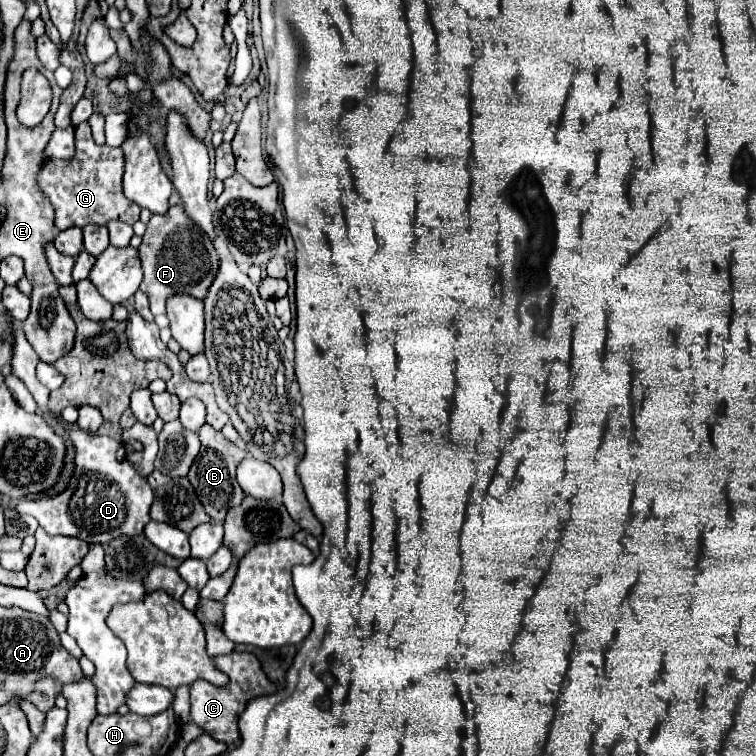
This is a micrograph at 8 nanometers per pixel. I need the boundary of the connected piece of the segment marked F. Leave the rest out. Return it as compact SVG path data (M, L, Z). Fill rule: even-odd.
M181 205L169 207L165 215L153 215L147 223L147 231L143 235L143 243L139 245L139 257L143 263L143 283L141 289L149 295L151 313L165 313L165 301L171 295L185 293L197 299L205 299L205 293L213 281L213 273L217 273L217 251L211 239L185 217Z

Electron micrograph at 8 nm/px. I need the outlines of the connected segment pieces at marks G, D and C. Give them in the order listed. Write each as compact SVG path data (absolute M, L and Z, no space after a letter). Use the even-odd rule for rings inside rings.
M81 123L77 125L77 133L75 133L75 157L63 161L63 159L47 159L43 163L45 167L37 173L37 183L39 189L45 193L45 197L49 197L53 211L55 211L55 227L59 231L67 229L67 227L85 227L89 223L93 225L105 225L109 219L119 219L125 221L129 225L133 225L135 221L139 221L139 211L141 207L133 201L129 201L123 195L121 189L121 177L123 177L123 153L119 147L109 147L109 145L95 145L93 137L91 137L91 127L89 123Z
M69 425L75 443L75 475L71 485L60 494L42 494L36 499L22 499L16 506L21 515L31 515L47 533L71 535L87 543L107 543L119 535L137 535L149 521L153 491L145 477L137 477L125 459L125 445L107 435L91 435L77 425Z
M229 653L215 659L215 665L219 671L229 675L229 685L225 687L211 687L209 681L195 681L191 685L191 721L197 723L205 733L215 737L223 743L237 743L239 741L239 729L237 729L237 717L243 713L247 701L271 695L275 693L275 683L269 681L269 677L263 673L259 659L253 653Z

